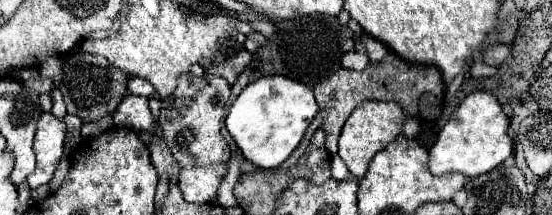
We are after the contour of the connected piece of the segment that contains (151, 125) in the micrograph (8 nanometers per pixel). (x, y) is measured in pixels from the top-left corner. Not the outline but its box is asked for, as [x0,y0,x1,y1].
[113,94,157,134]

